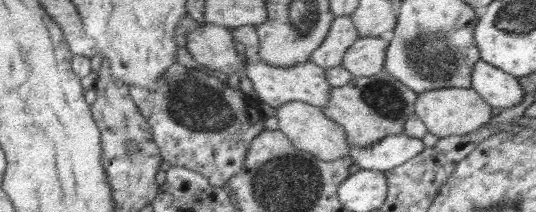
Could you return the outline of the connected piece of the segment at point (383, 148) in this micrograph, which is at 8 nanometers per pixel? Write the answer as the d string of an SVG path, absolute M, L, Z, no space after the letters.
M405 134L384 137L376 145L366 149L351 147L350 157L360 170L375 170L386 172L398 168L402 163L418 157L425 146L422 139L416 139Z

